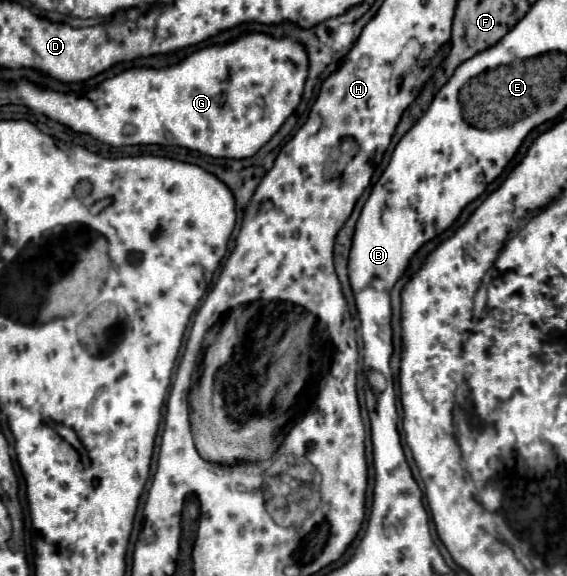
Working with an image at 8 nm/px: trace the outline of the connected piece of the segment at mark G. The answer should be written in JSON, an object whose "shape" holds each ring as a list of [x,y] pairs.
{"shape":[[[249,32],[237,36],[227,44],[199,48],[183,62],[173,66],[123,70],[121,74],[103,80],[87,92],[55,92],[39,88],[23,78],[19,82],[19,96],[31,110],[41,112],[47,118],[61,122],[75,132],[89,134],[95,140],[111,146],[183,146],[213,158],[249,158],[273,138],[273,134],[283,126],[283,122],[301,102],[307,68],[309,56],[301,42],[295,42],[291,38],[275,38],[263,32]]]}

